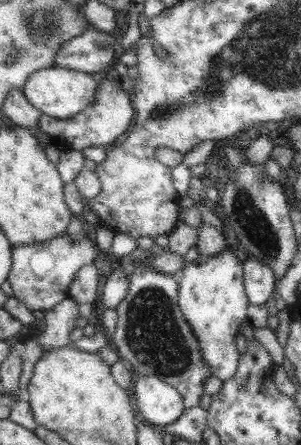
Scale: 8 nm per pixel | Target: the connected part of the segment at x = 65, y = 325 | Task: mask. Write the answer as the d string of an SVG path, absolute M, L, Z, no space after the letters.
M72 297L62 300L57 308L46 311L46 328L42 336L36 340L43 353L72 344L69 338L77 326L79 316L79 303Z

